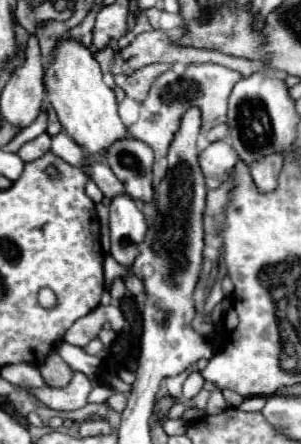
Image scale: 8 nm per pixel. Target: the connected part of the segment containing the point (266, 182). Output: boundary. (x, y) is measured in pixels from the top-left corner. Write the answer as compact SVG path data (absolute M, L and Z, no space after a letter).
M272 153L272 157L260 157L260 161L252 161L250 171L252 171L252 177L262 193L276 189L282 163L284 163L282 153Z

